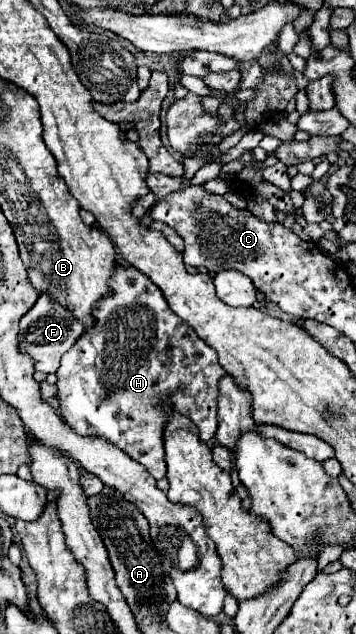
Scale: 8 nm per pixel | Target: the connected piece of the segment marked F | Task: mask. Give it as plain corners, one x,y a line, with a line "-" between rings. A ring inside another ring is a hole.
41,294
35,306
21,318
21,334
19,346
21,352
29,354
35,360
35,370
45,374
53,374
59,368
61,356
75,344
75,340
83,334
81,320
73,318
61,304
57,304
49,294

